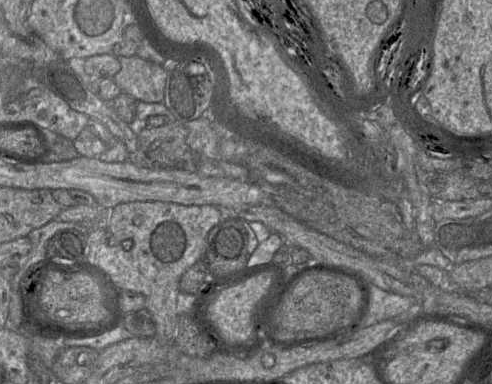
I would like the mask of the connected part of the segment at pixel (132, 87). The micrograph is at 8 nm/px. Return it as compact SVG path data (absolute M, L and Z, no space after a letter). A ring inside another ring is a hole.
M136 54L118 59L120 70L112 79L122 93L146 103L163 101L168 72L162 65L144 60Z

